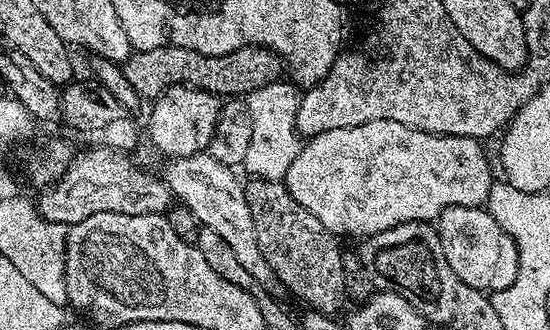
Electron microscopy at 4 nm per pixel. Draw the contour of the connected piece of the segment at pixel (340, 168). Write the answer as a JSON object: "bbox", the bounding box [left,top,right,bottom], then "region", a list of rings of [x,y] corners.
{"bbox":[284,120,495,240],"region":[[[371,120],[351,128],[331,128],[331,132],[319,132],[308,139],[287,169],[284,184],[323,228],[364,240],[404,222],[432,223],[448,206],[484,207],[495,175],[481,146],[476,138],[432,134],[395,124],[395,120]]]}

